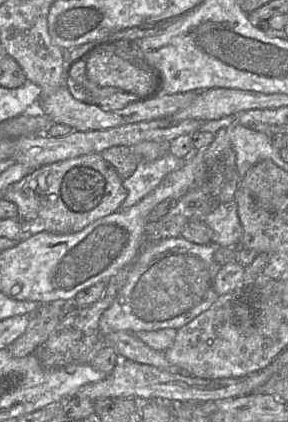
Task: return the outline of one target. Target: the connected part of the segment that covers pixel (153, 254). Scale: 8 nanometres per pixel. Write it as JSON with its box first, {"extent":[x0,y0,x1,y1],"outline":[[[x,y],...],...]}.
{"extent":[100,237,222,334],"outline":[[[182,237],[144,243],[138,256],[130,265],[125,284],[100,318],[102,334],[118,331],[136,333],[166,328],[177,330],[208,310],[219,297],[215,292],[214,283],[222,266],[214,260],[216,250],[217,246],[213,244],[199,245]]]}

